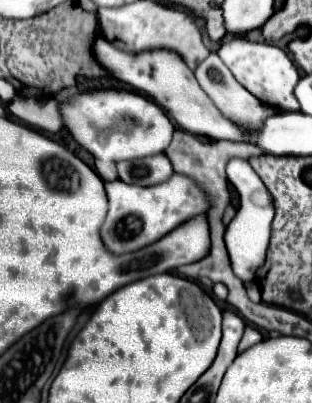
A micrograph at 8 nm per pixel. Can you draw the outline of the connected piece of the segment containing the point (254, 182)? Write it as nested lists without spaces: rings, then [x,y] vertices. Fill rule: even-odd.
[[[231,159],[227,164],[227,178],[239,192],[239,210],[225,232],[225,244],[229,250],[229,258],[233,264],[233,272],[245,280],[251,282],[255,278],[255,272],[265,264],[265,252],[269,246],[269,232],[271,232],[271,220],[273,220],[273,200],[271,194],[262,180],[250,166],[247,160]]]

